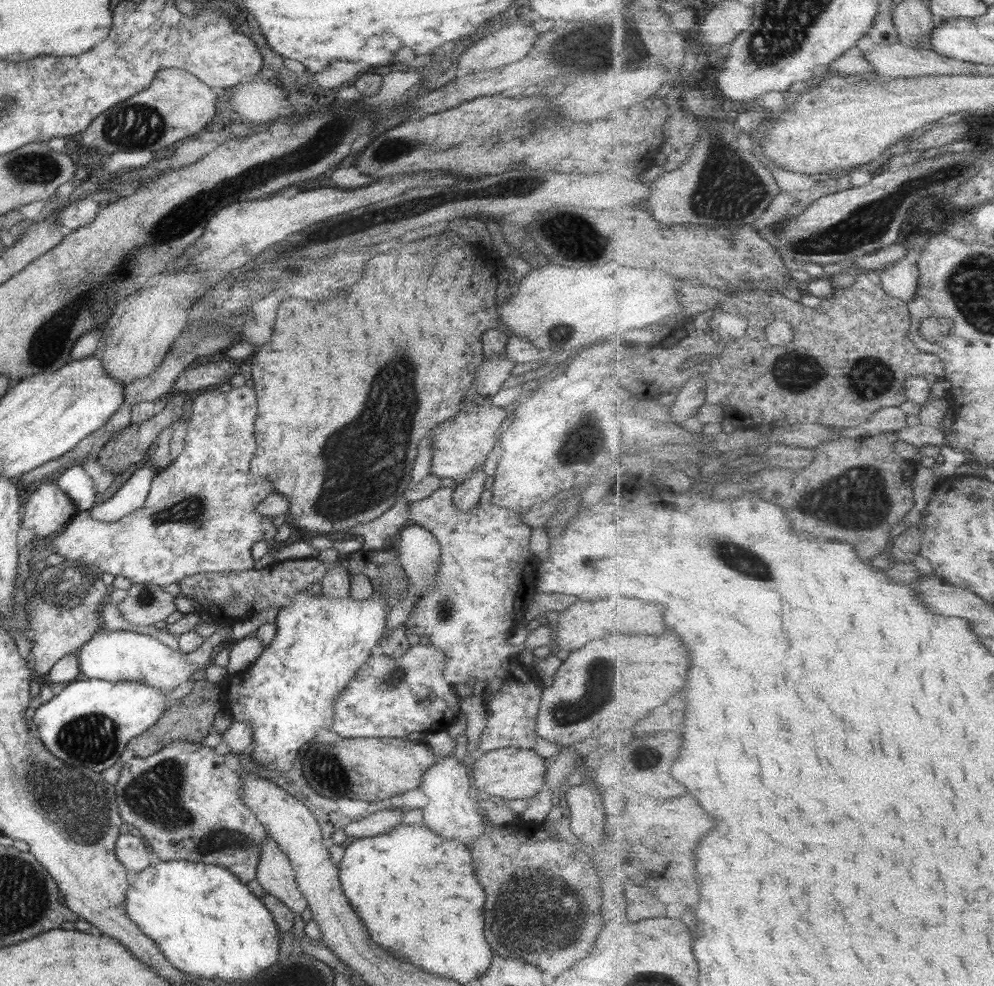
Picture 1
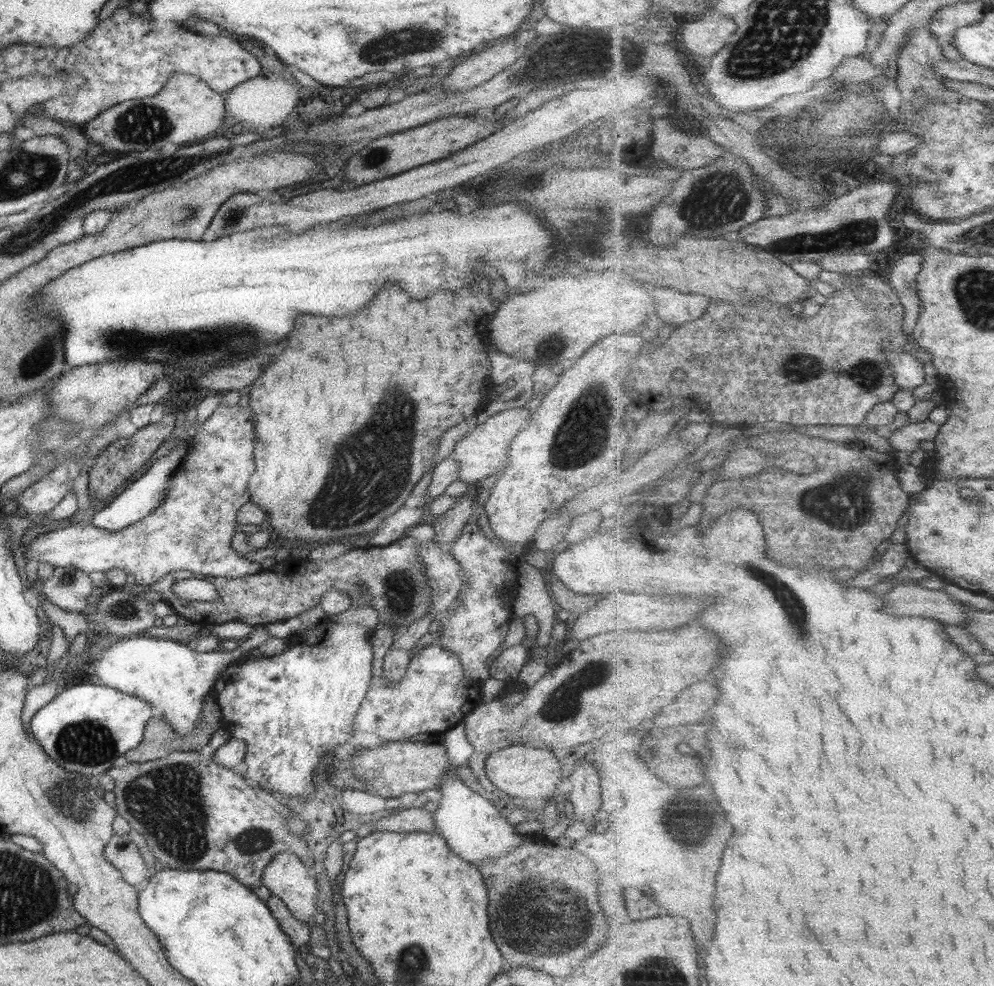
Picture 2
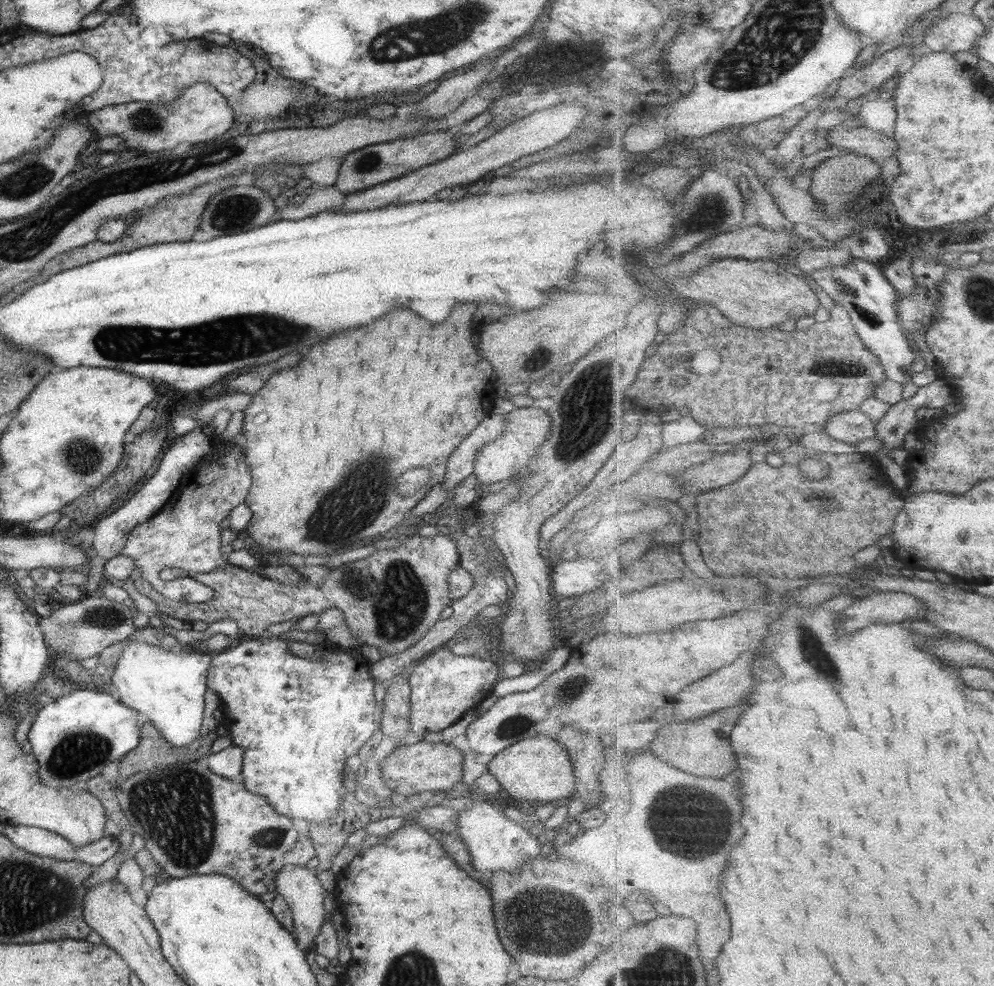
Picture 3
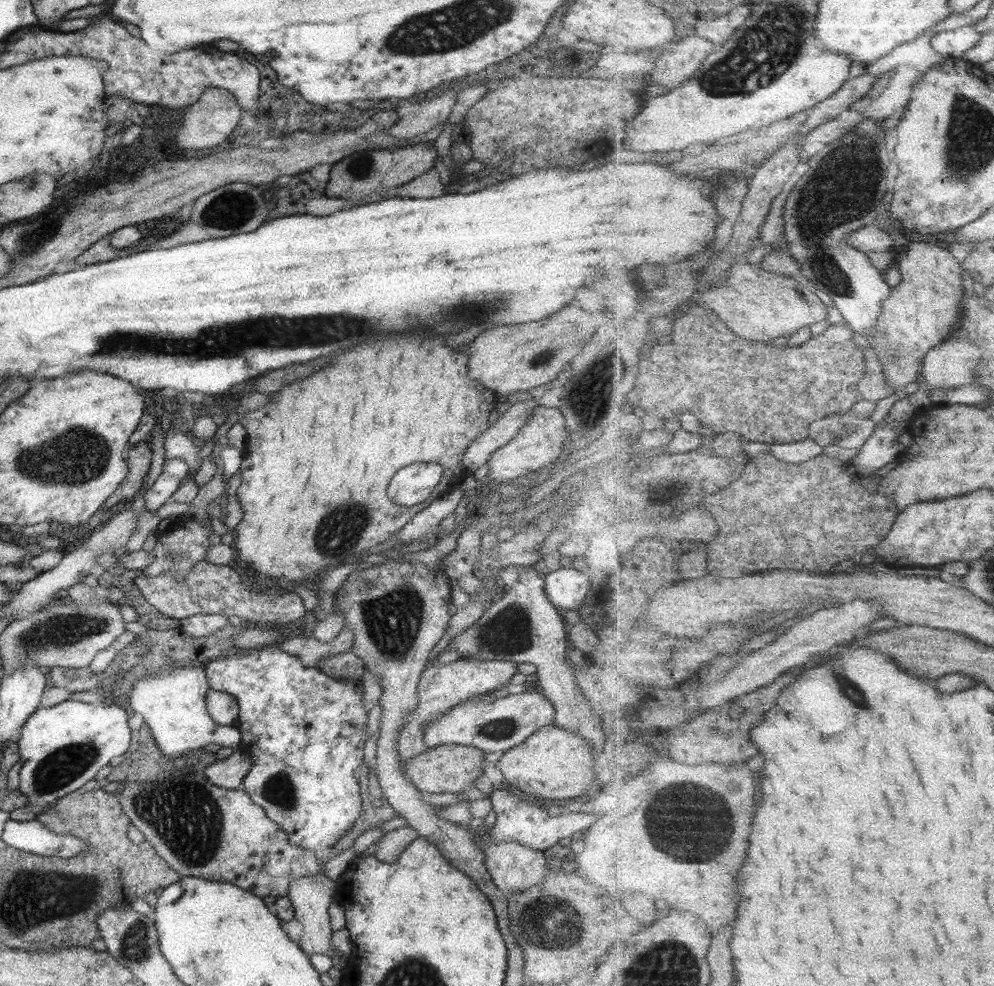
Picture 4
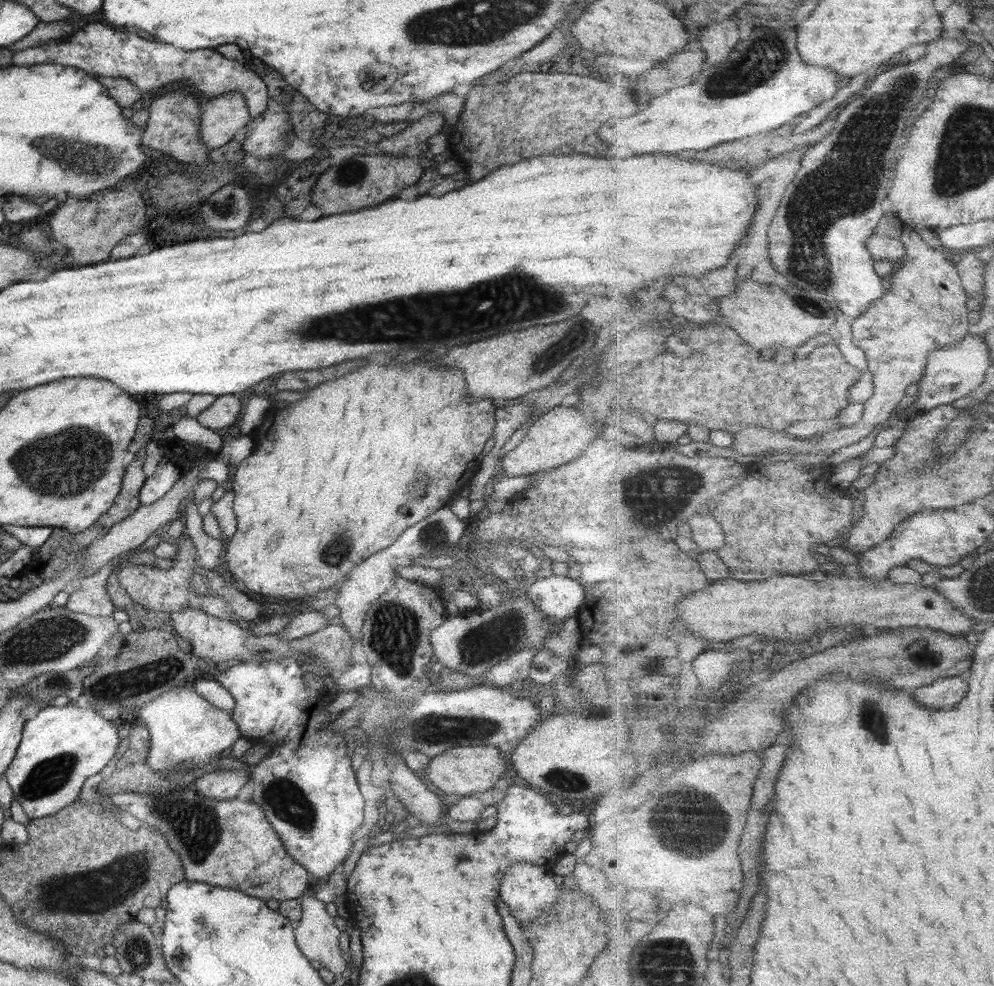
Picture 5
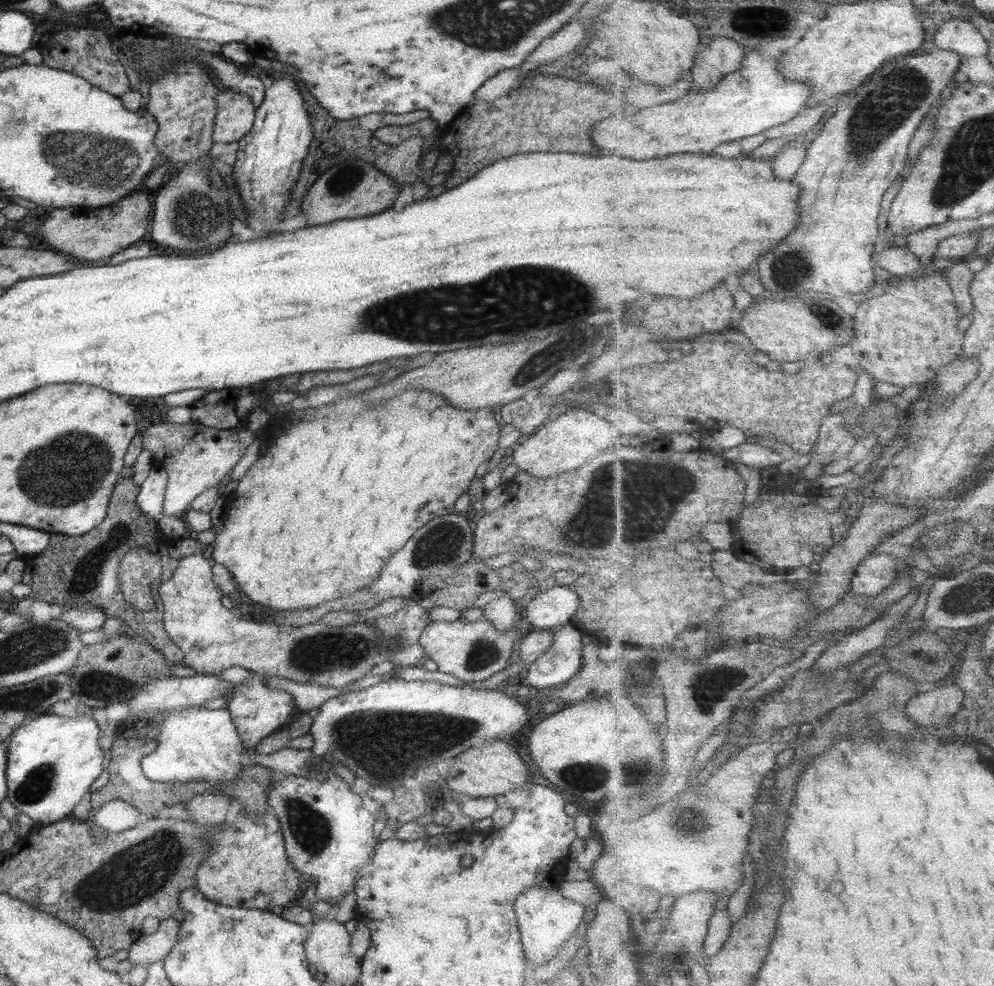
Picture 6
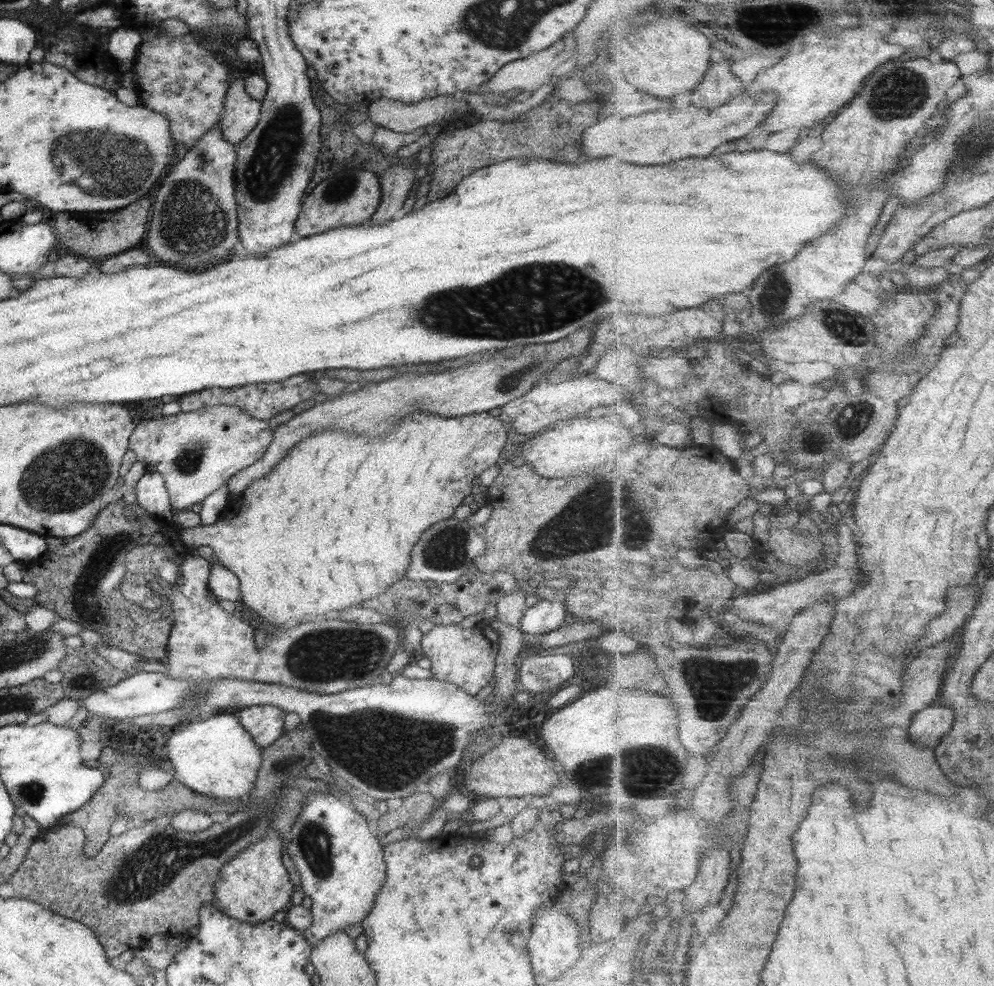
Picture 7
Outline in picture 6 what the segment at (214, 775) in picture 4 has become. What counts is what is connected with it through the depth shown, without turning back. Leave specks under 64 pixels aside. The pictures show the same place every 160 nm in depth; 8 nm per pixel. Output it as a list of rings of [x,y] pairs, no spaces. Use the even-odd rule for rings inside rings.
[[[207,792],[207,794],[191,798],[191,802],[185,804],[185,810],[187,810],[188,818],[197,825],[222,824],[230,801],[230,796],[218,792],[213,794]]]

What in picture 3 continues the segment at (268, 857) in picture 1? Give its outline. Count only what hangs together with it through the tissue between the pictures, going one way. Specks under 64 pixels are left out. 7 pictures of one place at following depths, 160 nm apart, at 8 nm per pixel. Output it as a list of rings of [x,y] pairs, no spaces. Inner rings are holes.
[[[291,864],[280,868],[280,871],[275,875],[274,883],[275,894],[281,896],[291,911],[292,923],[295,925],[294,932],[298,935],[298,944],[304,949],[309,948],[311,942],[319,934],[320,926],[324,923],[323,900],[328,892],[315,877],[315,872]]]

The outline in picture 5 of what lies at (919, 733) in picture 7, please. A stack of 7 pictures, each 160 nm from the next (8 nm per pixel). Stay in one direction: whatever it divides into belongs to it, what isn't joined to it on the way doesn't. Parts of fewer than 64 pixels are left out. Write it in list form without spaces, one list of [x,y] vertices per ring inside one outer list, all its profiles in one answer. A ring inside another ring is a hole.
[[[954,676],[936,679],[914,691],[913,697],[931,710],[951,710],[970,691],[969,676]]]

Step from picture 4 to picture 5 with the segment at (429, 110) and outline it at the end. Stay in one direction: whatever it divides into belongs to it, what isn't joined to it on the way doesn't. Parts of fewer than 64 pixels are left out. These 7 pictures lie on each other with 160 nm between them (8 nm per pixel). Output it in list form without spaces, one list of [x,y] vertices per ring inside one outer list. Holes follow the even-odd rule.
[[[432,112],[417,118],[417,122],[413,126],[408,126],[405,130],[401,130],[395,136],[395,140],[381,140],[379,142],[379,150],[385,156],[393,156],[393,152],[397,154],[405,154],[407,146],[413,144],[421,144],[425,142],[429,136],[433,136],[437,130],[441,130],[443,117],[438,112]]]

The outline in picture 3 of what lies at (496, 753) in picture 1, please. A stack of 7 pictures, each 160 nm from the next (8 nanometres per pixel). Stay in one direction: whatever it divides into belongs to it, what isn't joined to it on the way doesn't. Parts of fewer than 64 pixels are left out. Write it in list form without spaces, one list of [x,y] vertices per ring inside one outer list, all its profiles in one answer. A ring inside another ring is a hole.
[[[533,735],[510,744],[496,754],[486,768],[495,777],[500,788],[524,803],[537,800],[555,804],[557,800],[566,800],[578,788],[574,768],[565,747],[546,736]]]

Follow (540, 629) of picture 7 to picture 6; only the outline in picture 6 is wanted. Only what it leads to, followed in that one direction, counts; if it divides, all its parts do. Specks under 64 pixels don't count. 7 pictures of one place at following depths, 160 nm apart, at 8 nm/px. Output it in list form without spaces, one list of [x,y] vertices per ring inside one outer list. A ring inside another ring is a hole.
[[[556,584],[551,588],[540,587],[525,607],[523,622],[528,629],[559,628],[576,613],[579,597],[569,587]]]

